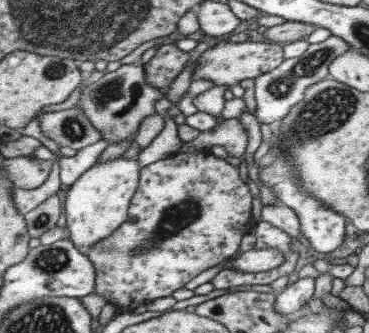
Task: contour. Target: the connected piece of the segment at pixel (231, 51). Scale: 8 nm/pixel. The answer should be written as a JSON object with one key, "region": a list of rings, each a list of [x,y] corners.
{"region":[[[218,42],[200,54],[190,81],[204,79],[210,81],[213,87],[229,88],[244,79],[252,79],[263,75],[280,65],[283,60],[283,46],[276,42]]]}

